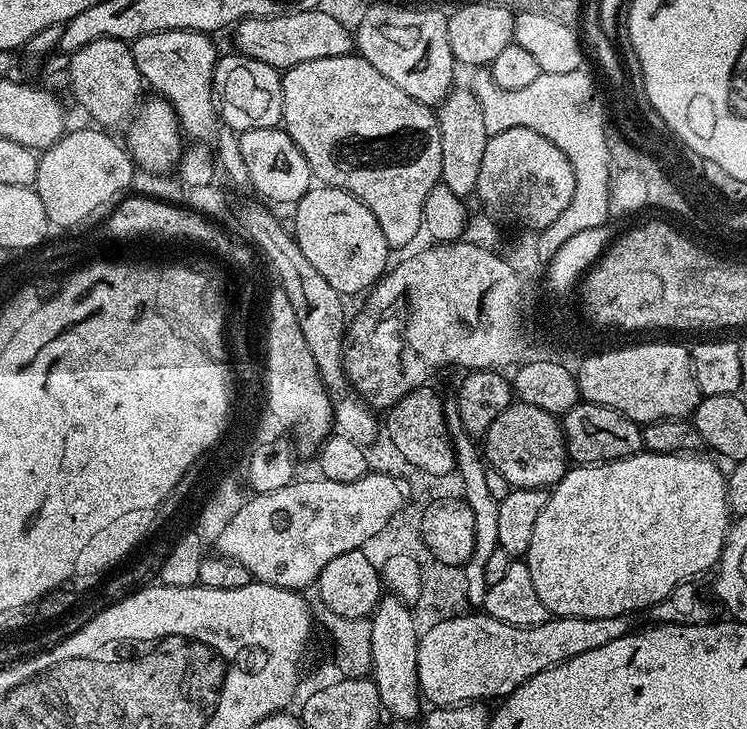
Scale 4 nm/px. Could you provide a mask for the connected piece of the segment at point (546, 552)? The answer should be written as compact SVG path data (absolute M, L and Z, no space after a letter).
M641 450L635 456L621 460L611 460L608 464L585 464L569 467L563 478L548 492L546 510L538 514L538 523L534 525L534 535L530 538L526 563L530 570L530 579L534 581L534 591L542 598L542 606L553 617L573 616L574 618L614 618L615 616L631 617L632 612L643 608L652 608L660 604L679 584L700 576L704 571L715 569L720 562L720 555L728 537L730 527L730 509L728 506L728 482L725 473L720 473L717 461L703 460L700 454L654 454Z

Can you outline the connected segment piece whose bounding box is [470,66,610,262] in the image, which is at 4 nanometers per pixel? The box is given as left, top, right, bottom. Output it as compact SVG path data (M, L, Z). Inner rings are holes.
M477 67L473 72L476 73L470 87L482 106L482 118L486 118L489 134L511 128L529 128L542 134L542 138L550 138L550 142L570 158L574 170L574 198L570 198L570 206L558 214L558 222L550 222L550 226L539 229L537 235L538 258L547 262L576 234L609 223L610 170L600 118L605 105L596 97L596 84L584 70L570 74L541 72L539 78L523 90L502 90L487 67Z

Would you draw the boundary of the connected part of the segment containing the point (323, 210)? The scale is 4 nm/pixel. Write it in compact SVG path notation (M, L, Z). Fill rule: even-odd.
M327 186L309 187L308 193L296 201L296 228L294 238L310 258L314 270L334 286L345 297L351 298L355 292L364 294L384 275L389 267L390 249L386 238L382 238L382 226L378 226L378 218L366 210L358 198L354 198L341 188Z

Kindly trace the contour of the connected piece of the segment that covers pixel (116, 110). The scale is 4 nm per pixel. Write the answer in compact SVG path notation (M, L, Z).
M98 38L67 57L69 70L69 89L72 100L86 108L100 124L101 129L123 129L133 119L141 103L140 71L134 62L131 47L125 41L114 38Z

